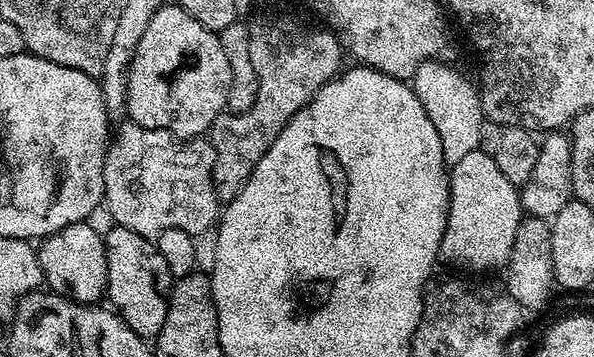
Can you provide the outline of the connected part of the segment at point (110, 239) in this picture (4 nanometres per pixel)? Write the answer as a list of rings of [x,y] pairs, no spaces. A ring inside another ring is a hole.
[[[111,224],[109,228],[104,233],[108,259],[106,297],[109,304],[122,322],[136,331],[136,335],[143,339],[157,338],[164,327],[172,284],[168,263],[164,263],[164,255],[160,255],[157,244],[151,238],[136,235],[136,231],[128,231],[128,227],[123,225]]]

